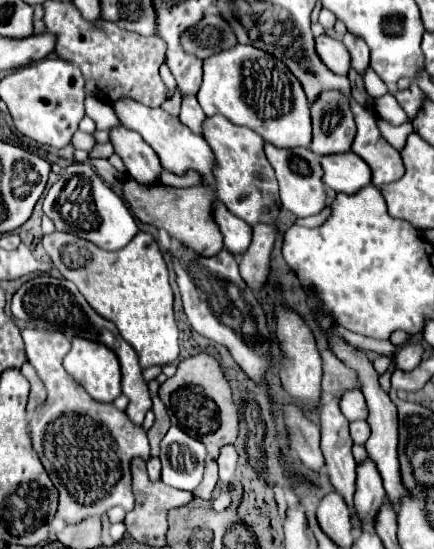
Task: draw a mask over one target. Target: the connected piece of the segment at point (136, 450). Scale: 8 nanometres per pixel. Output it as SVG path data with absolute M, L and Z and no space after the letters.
M23 328L21 330L25 352L29 362L35 366L39 378L43 380L47 388L47 400L35 410L31 422L29 422L29 436L33 442L35 452L41 458L41 464L45 466L49 478L53 480L57 492L59 492L59 510L57 514L67 524L77 524L79 520L87 516L103 516L113 506L123 506L125 510L133 510L135 498L131 492L131 460L141 456L149 458L149 442L143 426L137 426L129 420L129 416L121 410L117 410L113 404L103 404L93 400L81 384L73 380L63 368L63 356L71 348L71 340L59 332L48 328Z

